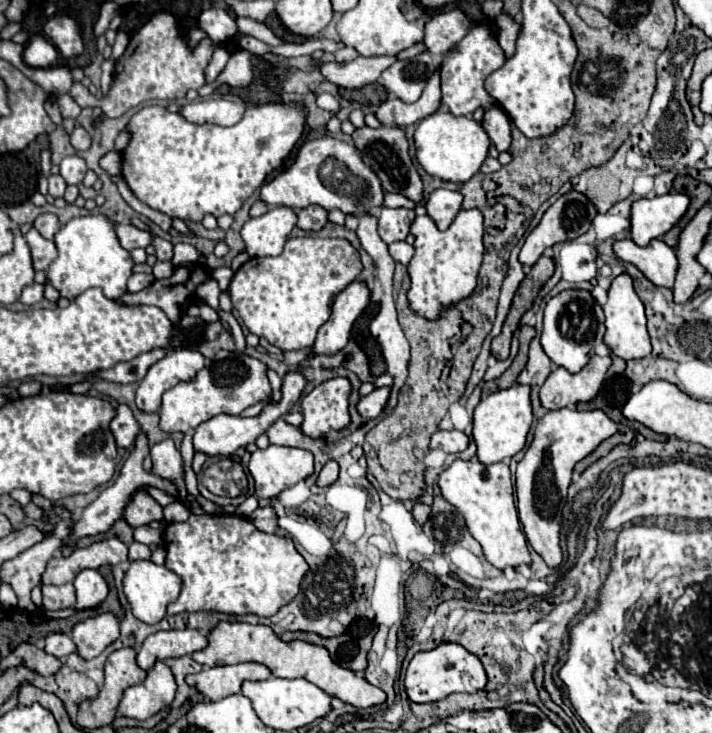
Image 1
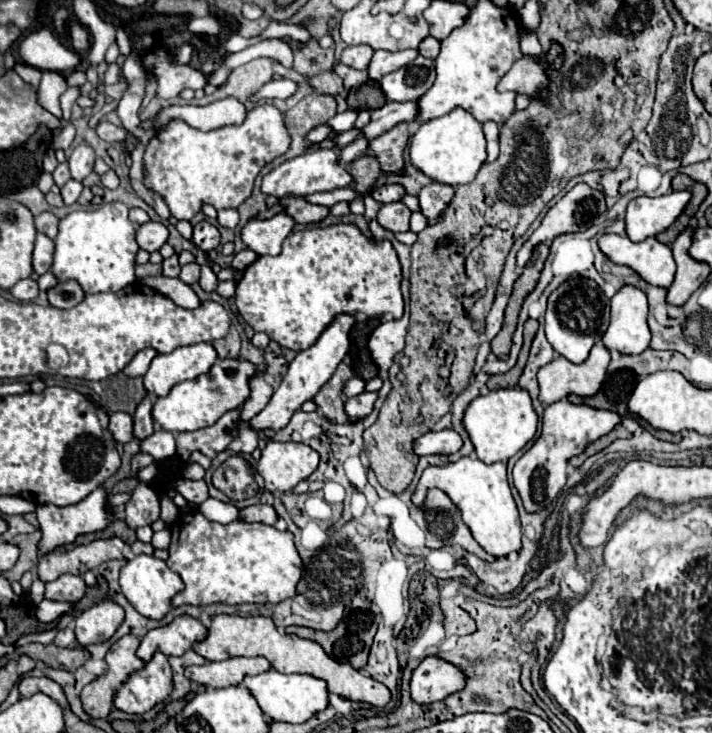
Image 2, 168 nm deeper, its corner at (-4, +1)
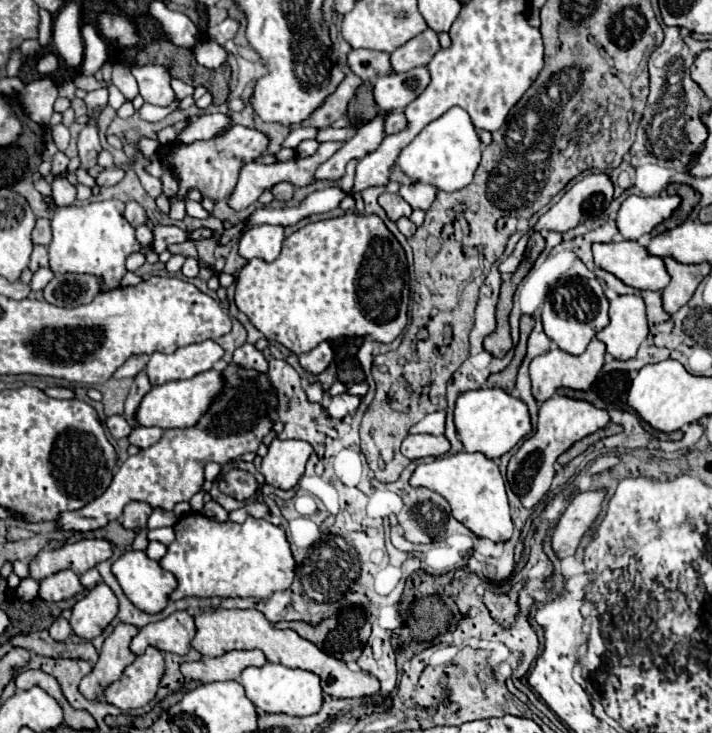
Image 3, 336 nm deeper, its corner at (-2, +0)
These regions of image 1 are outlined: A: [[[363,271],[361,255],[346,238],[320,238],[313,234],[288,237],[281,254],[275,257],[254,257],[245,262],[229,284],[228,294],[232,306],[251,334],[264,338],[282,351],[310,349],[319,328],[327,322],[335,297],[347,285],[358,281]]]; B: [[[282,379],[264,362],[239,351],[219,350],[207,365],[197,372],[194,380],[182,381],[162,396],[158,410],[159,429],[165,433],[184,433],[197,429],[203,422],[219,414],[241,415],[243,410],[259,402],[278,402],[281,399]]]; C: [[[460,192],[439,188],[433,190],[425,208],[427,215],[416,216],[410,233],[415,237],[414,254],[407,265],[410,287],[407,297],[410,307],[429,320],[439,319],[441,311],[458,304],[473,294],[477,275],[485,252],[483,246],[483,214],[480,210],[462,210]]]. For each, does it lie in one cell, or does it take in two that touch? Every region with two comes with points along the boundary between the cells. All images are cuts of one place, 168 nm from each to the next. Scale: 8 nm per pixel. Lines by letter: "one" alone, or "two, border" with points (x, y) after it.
A: one
B: two, border (268, 368), (265, 372), (271, 391), (269, 401)
C: two, border (461, 210), (444, 230), (439, 229), (428, 214)

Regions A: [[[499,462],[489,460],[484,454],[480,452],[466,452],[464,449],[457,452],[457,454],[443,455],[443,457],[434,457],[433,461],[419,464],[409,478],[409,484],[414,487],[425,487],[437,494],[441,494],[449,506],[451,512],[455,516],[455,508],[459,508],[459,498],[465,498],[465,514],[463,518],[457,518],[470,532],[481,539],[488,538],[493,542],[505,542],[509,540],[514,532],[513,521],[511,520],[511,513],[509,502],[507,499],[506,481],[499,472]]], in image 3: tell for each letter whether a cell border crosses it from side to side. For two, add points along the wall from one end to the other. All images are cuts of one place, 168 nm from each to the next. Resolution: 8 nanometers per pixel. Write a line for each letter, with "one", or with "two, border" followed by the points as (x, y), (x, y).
A: one

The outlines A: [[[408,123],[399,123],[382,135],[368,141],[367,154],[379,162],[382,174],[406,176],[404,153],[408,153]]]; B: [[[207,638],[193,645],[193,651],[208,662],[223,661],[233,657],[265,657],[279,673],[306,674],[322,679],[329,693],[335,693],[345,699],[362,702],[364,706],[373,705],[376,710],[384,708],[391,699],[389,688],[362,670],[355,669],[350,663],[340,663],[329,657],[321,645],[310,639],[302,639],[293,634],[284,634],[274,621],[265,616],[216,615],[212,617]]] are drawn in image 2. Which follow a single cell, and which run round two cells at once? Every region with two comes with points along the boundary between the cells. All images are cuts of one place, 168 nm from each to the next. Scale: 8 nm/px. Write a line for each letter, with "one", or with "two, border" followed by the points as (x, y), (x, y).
A: one
B: one

